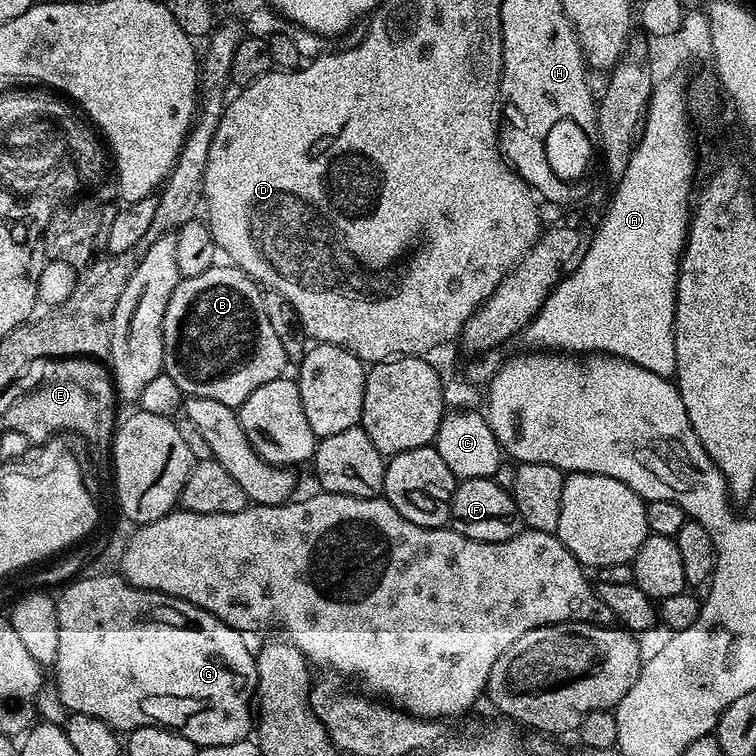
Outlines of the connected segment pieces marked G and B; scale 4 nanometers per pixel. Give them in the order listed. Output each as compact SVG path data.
M119 574L88 575L73 579L56 600L56 692L67 711L96 716L117 730L156 724L190 738L197 749L249 739L254 728L256 657L242 633L190 602L136 588Z
M213 266L210 270L206 270L197 276L183 277L180 285L174 290L174 294L170 294L170 302L166 306L166 314L162 322L164 372L168 373L170 378L178 384L178 390L183 392L185 397L197 396L198 398L214 398L214 402L222 402L222 406L239 409L240 404L246 402L246 398L250 398L250 394L254 394L254 390L258 390L258 386L266 386L266 382L274 382L275 380L281 379L281 377L285 375L284 367L289 367L290 361L286 350L282 350L282 342L278 342L278 334L274 334L273 328L270 327L270 318L266 318L264 297L256 281L248 277L247 274L238 267L220 267L221 266Z

